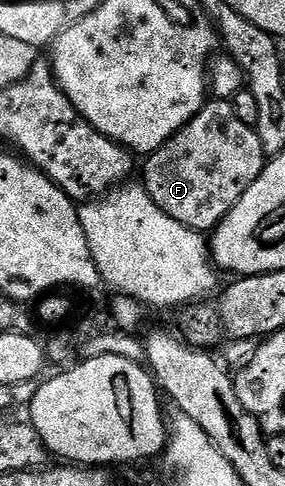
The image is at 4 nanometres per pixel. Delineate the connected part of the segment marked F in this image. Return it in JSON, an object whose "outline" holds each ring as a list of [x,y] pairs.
{"outline":[[[213,99],[206,102],[198,115],[183,129],[179,129],[152,155],[144,160],[145,180],[143,186],[145,192],[167,213],[167,217],[175,217],[179,225],[187,225],[192,231],[209,233],[217,224],[235,209],[239,197],[251,189],[251,185],[263,173],[266,165],[263,145],[259,145],[257,128],[239,121],[239,113],[235,113],[232,102],[228,99]]]}

